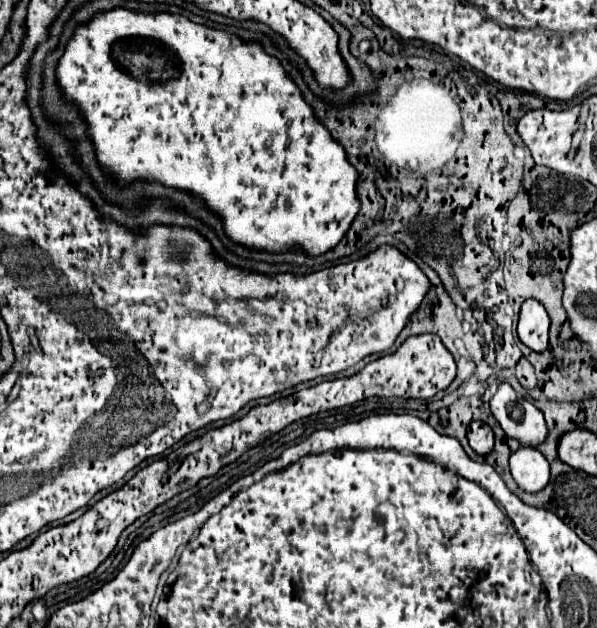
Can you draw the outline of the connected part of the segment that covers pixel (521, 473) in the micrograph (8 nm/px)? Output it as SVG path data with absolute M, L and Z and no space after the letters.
M518 448L512 452L510 470L518 486L526 492L540 492L550 480L548 460L534 448Z

